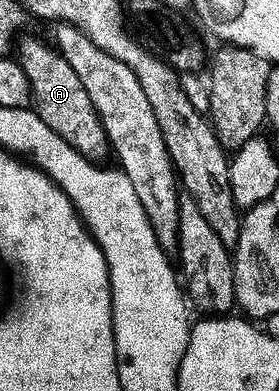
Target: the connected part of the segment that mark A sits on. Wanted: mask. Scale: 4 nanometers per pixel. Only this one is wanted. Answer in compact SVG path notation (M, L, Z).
M26 39L20 43L16 47L16 62L28 77L32 107L37 111L40 121L44 121L52 133L64 137L64 141L68 141L68 145L72 145L72 149L76 149L84 158L91 161L105 160L102 158L106 154L109 156L112 151L109 139L96 107L75 70L53 46L50 48L38 39Z

